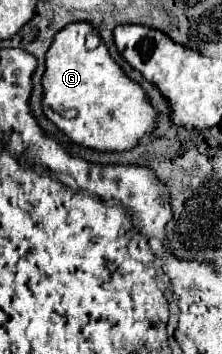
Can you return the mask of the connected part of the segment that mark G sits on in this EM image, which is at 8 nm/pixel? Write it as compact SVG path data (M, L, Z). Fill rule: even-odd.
M72 22L56 34L46 52L46 74L42 78L44 114L76 144L94 150L124 152L134 148L144 136L152 136L158 110L150 104L144 88L130 80L110 56L104 42L94 50L86 48L86 34L90 30L90 22ZM68 108L78 110L78 118L62 118L60 110Z

